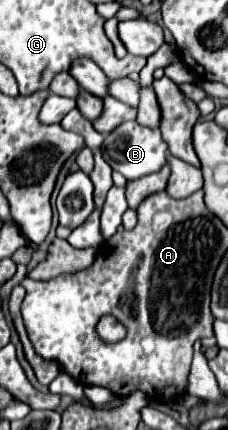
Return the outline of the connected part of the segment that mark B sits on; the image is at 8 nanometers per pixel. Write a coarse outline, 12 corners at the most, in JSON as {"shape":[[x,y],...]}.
{"shape":[[127,121],[105,137],[103,157],[133,181],[167,163],[159,129]]}

